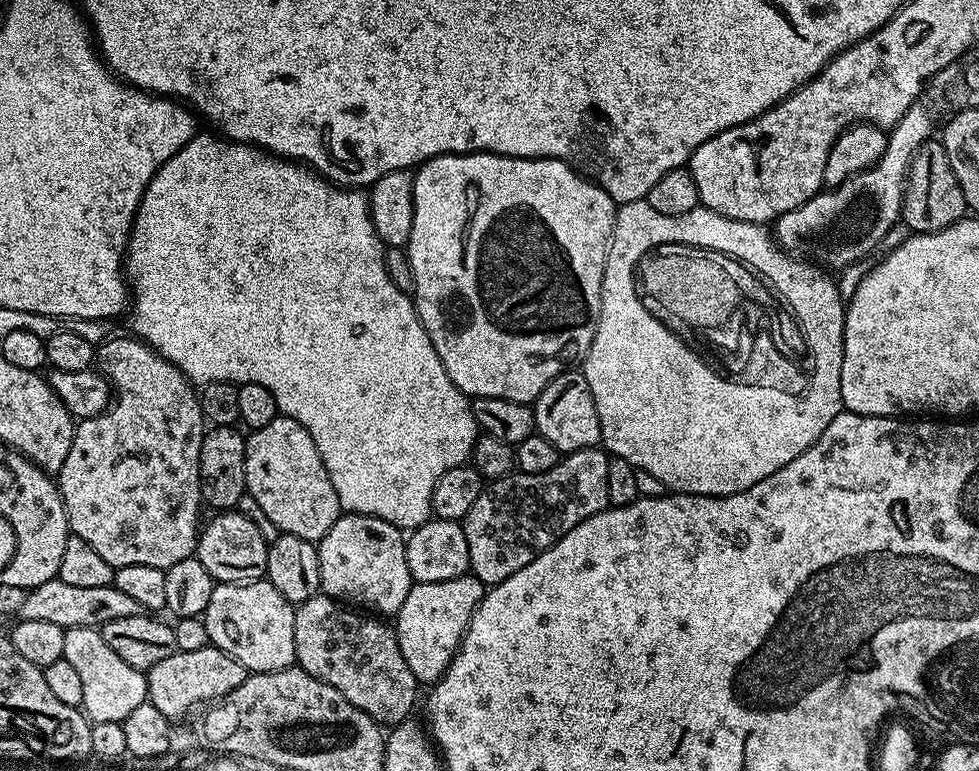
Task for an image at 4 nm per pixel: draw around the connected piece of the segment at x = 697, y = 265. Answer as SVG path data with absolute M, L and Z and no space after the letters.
M659 244L651 248L640 259L638 291L640 301L644 303L646 310L650 310L650 314L654 314L654 318L658 318L671 332L673 332L674 326L694 330L690 334L691 342L694 336L698 336L698 326L700 324L720 324L726 318L728 312L730 312L728 320L722 322L724 328L726 330L728 330L728 326L742 328L742 310L744 308L732 308L732 304L734 302L748 302L752 298L757 298L762 292L762 288L757 277L741 261L732 256L722 254L718 250L694 246L693 244Z

